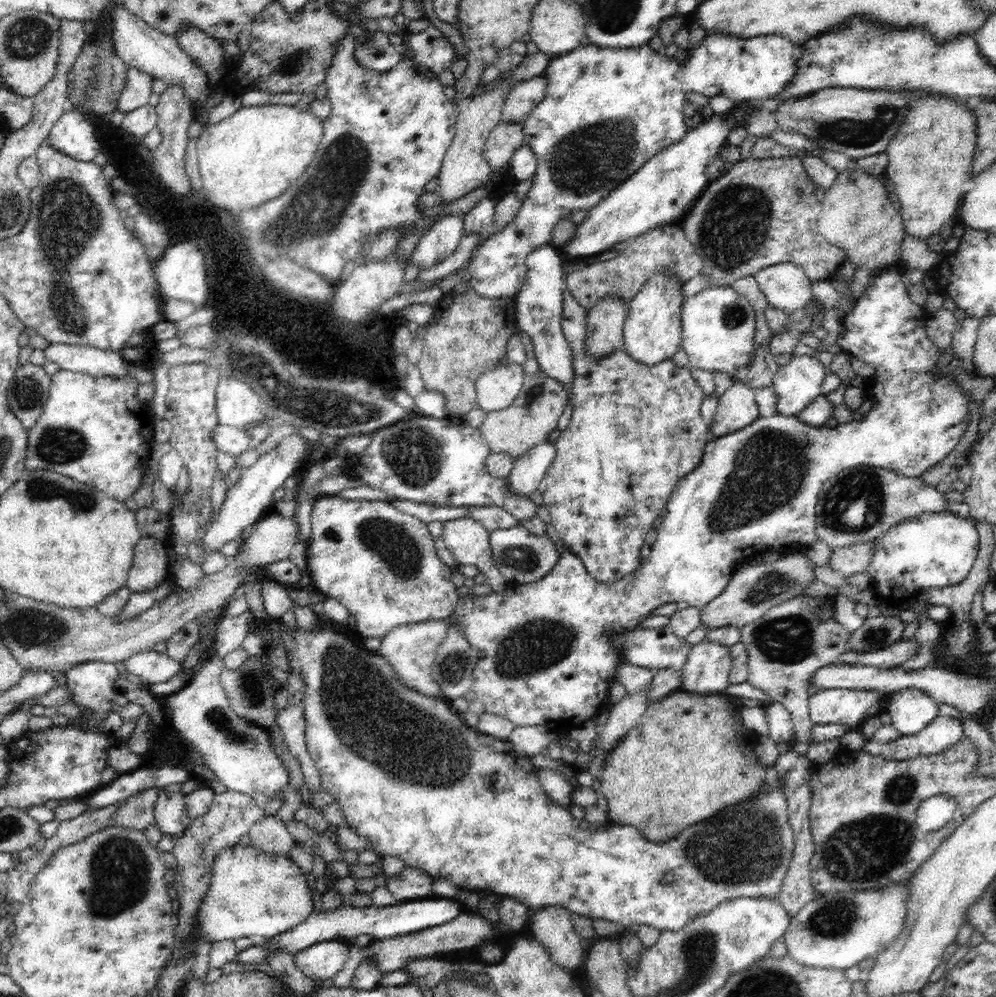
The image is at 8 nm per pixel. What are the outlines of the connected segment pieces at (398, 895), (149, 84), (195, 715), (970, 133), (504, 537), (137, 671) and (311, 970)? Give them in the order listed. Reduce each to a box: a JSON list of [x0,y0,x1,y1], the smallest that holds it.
[[385,867,435,904],[118,68,153,113],[156,656,289,809],[884,91,977,241],[489,524,561,584],[123,648,183,686],[293,937,349,980]]

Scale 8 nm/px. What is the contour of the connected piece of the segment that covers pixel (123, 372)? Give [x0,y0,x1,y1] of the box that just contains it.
[42,342,130,379]

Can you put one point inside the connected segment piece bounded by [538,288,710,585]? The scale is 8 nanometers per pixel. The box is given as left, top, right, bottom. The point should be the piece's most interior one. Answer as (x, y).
(636, 430)

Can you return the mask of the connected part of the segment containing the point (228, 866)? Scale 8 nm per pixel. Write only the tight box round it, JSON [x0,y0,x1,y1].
[196,846,315,946]

